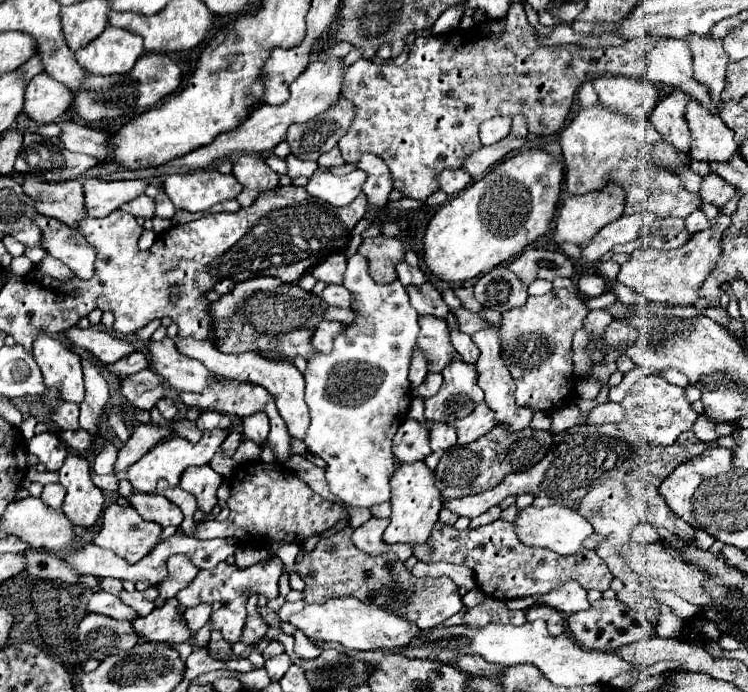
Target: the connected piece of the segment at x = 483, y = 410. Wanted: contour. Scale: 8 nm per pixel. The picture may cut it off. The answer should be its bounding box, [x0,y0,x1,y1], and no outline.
[448,403,497,443]

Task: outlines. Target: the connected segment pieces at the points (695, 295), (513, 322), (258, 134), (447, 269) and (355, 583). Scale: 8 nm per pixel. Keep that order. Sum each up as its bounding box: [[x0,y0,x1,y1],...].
[[617,215,731,307],[499,289,589,411],[153,57,343,175],[425,149,563,281],[297,525,463,629]]

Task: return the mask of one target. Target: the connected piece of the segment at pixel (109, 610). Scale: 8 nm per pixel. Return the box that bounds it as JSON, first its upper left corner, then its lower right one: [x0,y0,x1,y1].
[87,591,137,621]

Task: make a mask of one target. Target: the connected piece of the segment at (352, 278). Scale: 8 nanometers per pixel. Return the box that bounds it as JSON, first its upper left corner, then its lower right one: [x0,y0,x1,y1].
[305,251,419,507]

